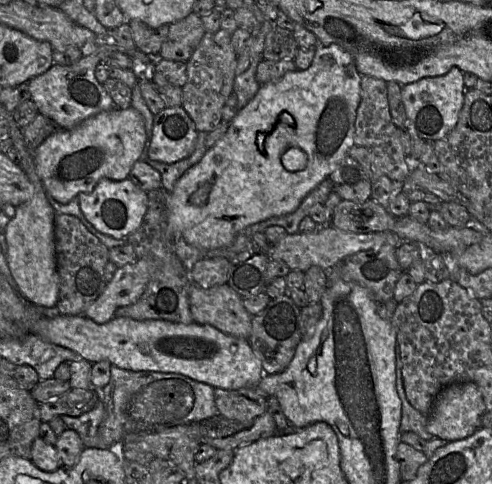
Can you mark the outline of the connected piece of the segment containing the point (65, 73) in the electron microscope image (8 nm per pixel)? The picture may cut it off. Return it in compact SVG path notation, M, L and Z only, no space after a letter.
M114 42L87 43L80 48L82 57L74 64L53 64L45 73L28 81L31 100L42 113L58 123L62 129L71 129L82 121L104 111L117 108L109 93L95 76L95 68L114 52L126 54L127 50Z

